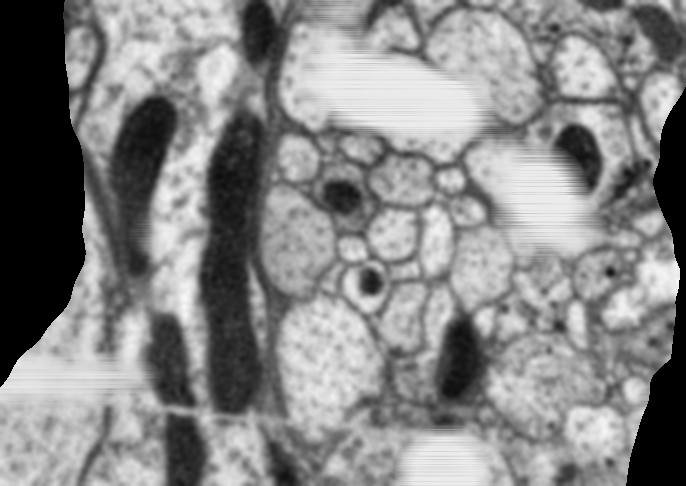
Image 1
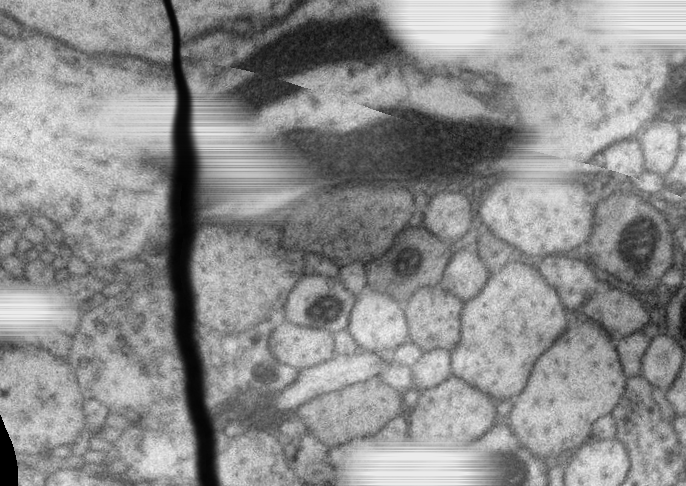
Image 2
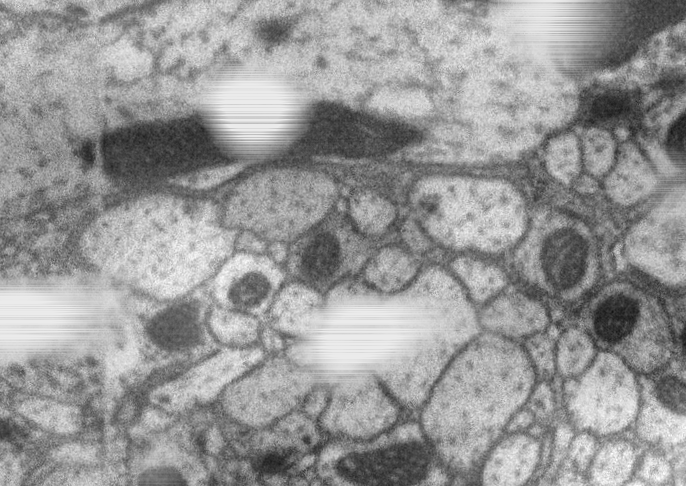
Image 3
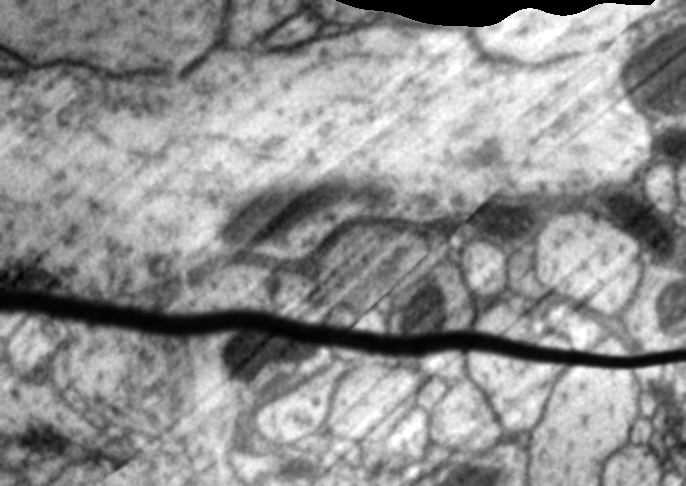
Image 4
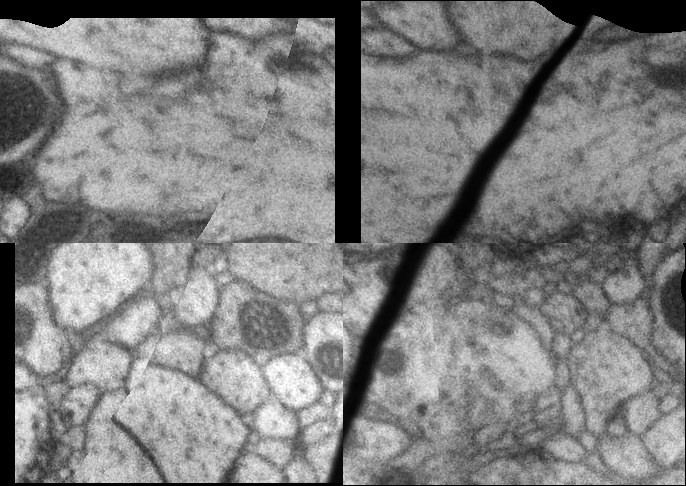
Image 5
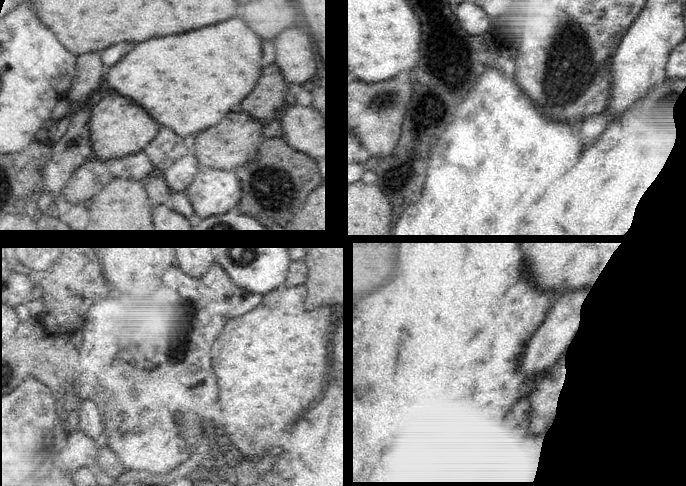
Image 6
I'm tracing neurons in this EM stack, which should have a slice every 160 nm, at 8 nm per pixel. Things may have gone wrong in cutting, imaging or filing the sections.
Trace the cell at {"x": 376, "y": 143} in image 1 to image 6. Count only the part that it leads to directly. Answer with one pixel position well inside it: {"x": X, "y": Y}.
{"x": 265, "y": 102}

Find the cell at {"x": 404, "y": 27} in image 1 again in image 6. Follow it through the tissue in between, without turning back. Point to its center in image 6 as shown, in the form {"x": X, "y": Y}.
{"x": 294, "y": 54}

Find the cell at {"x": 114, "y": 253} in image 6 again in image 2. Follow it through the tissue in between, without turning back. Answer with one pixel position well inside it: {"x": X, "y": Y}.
{"x": 361, "y": 410}

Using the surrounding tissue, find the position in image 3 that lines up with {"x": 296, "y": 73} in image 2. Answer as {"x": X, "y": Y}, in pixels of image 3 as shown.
{"x": 258, "y": 61}

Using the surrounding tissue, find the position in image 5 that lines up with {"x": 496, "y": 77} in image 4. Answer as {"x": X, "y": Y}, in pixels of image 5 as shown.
{"x": 142, "y": 80}

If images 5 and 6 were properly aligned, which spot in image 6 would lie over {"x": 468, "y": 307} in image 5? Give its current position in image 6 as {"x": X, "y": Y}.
{"x": 199, "y": 446}

